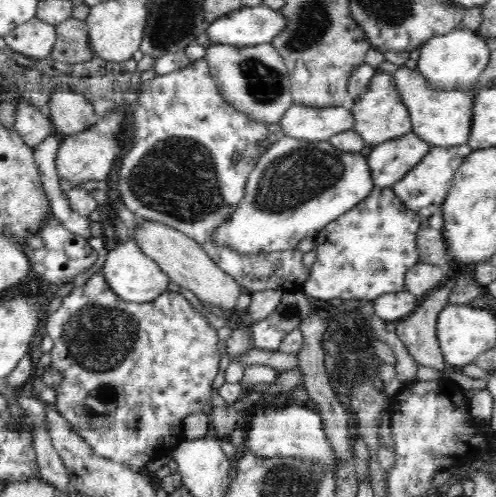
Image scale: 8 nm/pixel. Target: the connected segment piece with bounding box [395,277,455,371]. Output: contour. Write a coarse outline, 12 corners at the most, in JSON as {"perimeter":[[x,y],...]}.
{"perimeter":[[446,277],[395,332],[419,365],[443,370],[437,320],[455,285]]}

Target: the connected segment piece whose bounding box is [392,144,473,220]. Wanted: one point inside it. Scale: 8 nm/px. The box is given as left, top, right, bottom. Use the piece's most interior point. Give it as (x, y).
(423, 190)

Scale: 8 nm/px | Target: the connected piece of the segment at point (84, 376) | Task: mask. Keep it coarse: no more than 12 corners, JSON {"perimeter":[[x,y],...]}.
{"perimeter":[[102,274],[45,323],[52,407],[139,471],[211,404],[217,330]]}

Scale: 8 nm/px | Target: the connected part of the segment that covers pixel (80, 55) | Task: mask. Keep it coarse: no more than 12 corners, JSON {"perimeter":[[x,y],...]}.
{"perimeter":[[70,17],[55,25],[50,58],[64,64],[93,56],[85,21]]}

